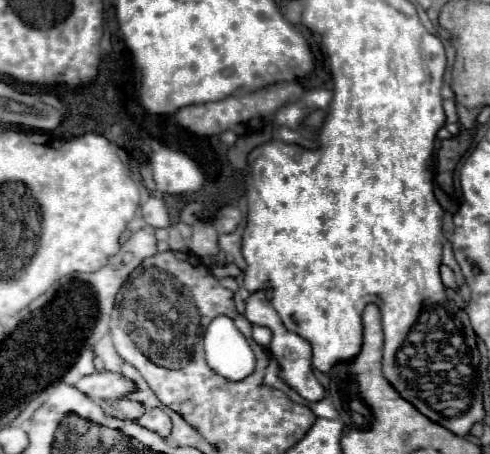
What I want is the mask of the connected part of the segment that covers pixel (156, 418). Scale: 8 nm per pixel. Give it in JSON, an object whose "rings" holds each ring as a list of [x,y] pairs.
{"rings":[[[151,408],[151,410],[147,410],[147,412],[137,420],[137,424],[141,424],[141,426],[145,426],[145,428],[157,432],[157,434],[161,434],[163,438],[167,438],[169,432],[173,430],[173,422],[169,420],[167,412],[161,410],[161,408]]]}

